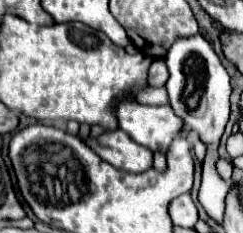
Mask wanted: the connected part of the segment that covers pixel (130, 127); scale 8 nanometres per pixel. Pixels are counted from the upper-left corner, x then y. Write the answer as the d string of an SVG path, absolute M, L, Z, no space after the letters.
M125 101L117 109L119 129L123 129L133 141L149 147L153 153L167 153L173 139L185 129L183 119L175 115L169 105L141 105L137 101Z

